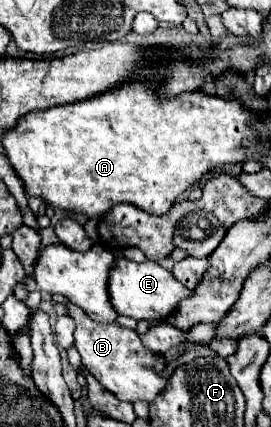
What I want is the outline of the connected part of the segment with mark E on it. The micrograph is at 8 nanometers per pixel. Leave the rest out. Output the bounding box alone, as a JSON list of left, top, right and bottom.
[110,256,192,326]

